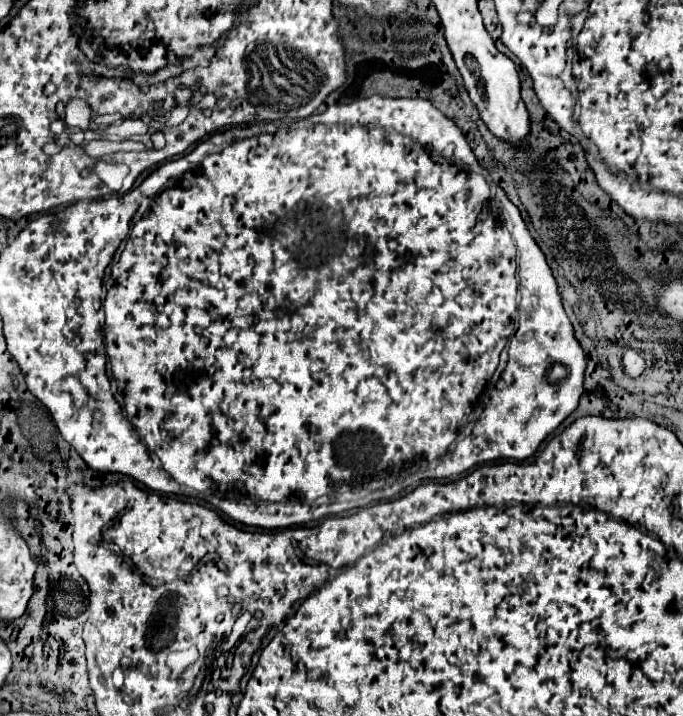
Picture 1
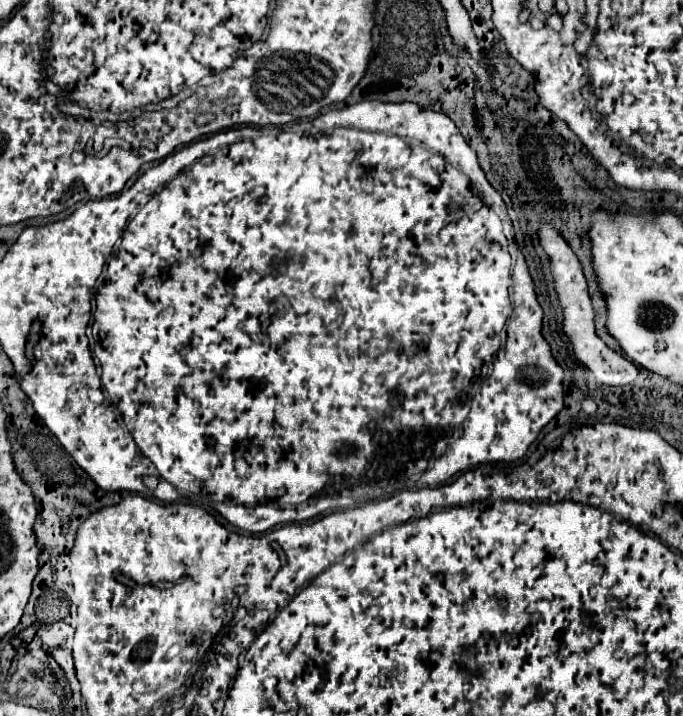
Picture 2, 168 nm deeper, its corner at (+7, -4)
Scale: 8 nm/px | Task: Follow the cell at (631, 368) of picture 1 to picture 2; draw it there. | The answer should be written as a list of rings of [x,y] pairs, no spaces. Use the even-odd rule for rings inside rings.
[[[548,224],[540,228],[540,244],[544,246],[544,252],[552,260],[552,272],[554,272],[554,278],[556,278],[556,292],[558,292],[560,304],[564,308],[564,332],[572,340],[576,358],[594,372],[598,382],[602,382],[606,386],[626,386],[626,384],[634,382],[636,376],[638,376],[638,366],[632,360],[628,360],[626,356],[608,348],[594,334],[594,330],[588,328],[588,326],[594,326],[594,310],[592,310],[592,304],[590,304],[590,298],[588,298],[586,278],[582,274],[578,258],[572,254],[568,244],[558,236],[558,232]]]

